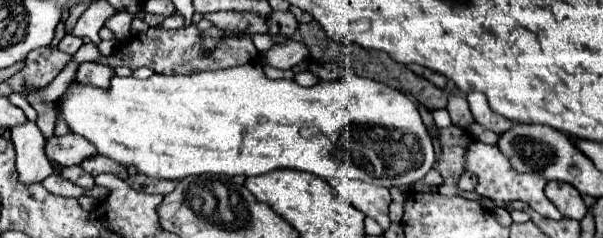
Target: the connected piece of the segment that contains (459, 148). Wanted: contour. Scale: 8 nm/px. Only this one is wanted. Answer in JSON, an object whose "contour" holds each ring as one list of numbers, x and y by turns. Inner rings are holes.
{"contour":[[450,125,446,129,440,129,440,141,442,141,442,157,436,159,434,169,444,177,443,187,440,193,444,195,460,195,466,199,479,202,481,195,475,191,461,191,457,184,460,175,464,173,464,147,472,143,472,137,456,127]]}

